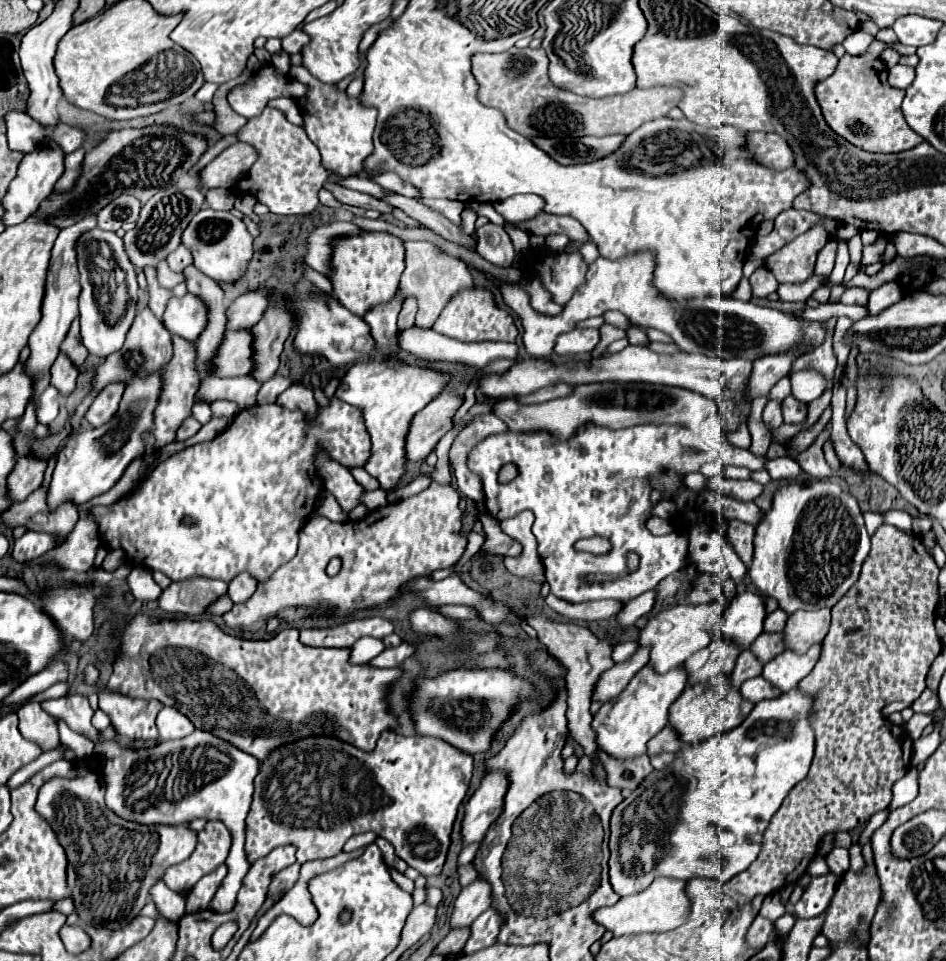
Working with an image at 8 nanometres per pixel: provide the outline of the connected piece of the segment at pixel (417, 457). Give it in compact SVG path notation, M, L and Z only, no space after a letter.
M444 391L414 415L406 435L406 461L416 463L426 459L442 435L452 429L452 417L460 405L462 397L452 391Z

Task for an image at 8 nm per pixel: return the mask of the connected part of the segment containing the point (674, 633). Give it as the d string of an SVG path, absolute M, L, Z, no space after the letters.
M722 597L720 601L708 603L708 605L702 605L702 607L678 607L678 609L674 607L674 609L664 611L656 619L650 619L648 625L642 629L640 641L638 641L642 647L650 647L648 665L660 675L668 673L674 667L682 667L688 657L692 657L696 651L704 649L712 641L710 633L706 633L704 627L708 623L708 619L712 617L712 613L722 611L724 605L726 605L726 599Z

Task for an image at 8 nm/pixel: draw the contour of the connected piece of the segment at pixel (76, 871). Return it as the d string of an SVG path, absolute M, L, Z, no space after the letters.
M94 772L72 779L56 777L40 787L36 811L50 823L66 851L68 889L80 923L116 931L142 911L150 897L150 887L162 879L164 871L192 855L196 833L188 825L142 826L123 819L115 821L120 827L104 827L104 816L114 824L114 814L105 805L105 792L103 777Z

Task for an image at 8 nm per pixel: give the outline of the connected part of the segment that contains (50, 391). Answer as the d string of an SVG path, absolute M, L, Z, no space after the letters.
M52 385L40 395L40 399L36 403L36 407L38 407L36 409L38 411L38 423L50 425L56 419L58 409L60 409L60 397L62 395L58 395L58 389L52 387Z

